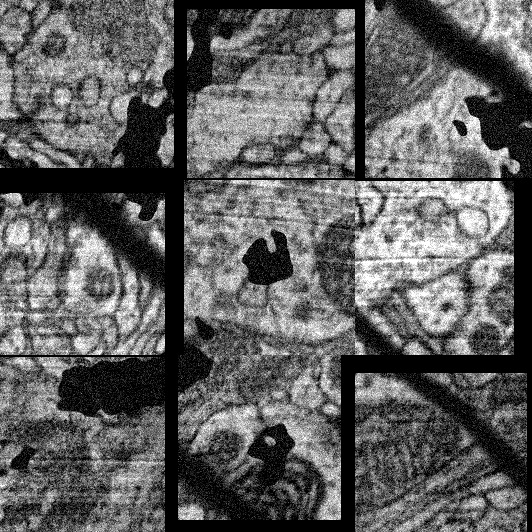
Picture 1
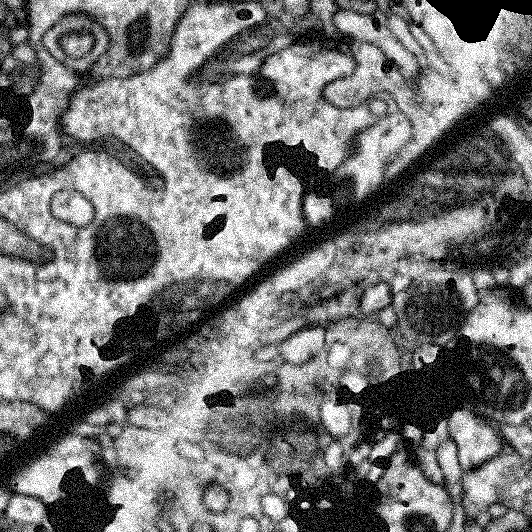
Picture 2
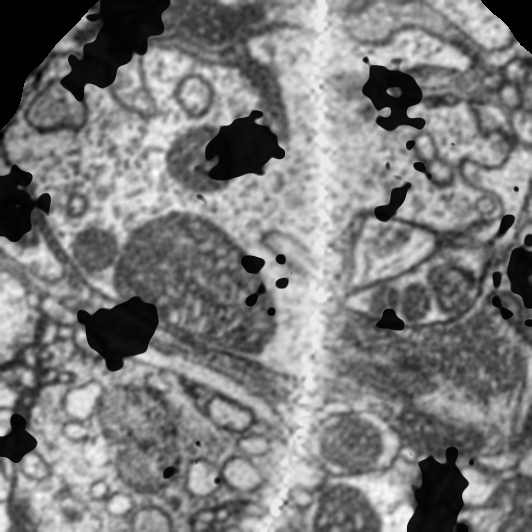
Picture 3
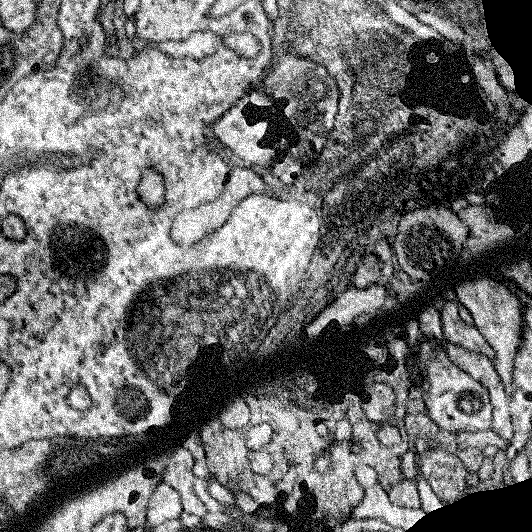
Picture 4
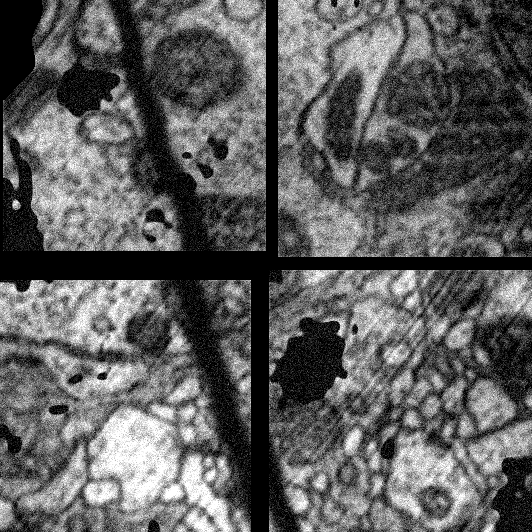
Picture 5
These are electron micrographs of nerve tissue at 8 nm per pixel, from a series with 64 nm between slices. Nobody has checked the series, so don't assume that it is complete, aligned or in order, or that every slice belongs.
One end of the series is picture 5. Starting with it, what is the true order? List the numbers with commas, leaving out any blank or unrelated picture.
5, 2, 3, 4, 1

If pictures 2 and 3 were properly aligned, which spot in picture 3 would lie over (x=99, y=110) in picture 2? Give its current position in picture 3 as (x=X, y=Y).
(x=284, y=42)

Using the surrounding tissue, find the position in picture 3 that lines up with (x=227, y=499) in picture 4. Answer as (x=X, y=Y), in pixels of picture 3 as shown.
(x=5, y=423)

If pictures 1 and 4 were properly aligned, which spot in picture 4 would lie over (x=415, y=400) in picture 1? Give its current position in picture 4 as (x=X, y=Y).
(x=219, y=271)

